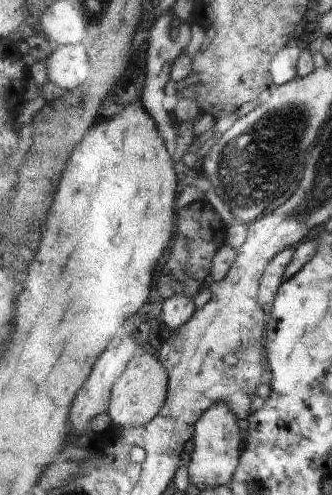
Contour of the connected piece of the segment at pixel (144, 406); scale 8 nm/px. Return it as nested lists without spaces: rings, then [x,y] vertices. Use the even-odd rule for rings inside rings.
[[[154,355],[136,357],[126,369],[121,380],[113,390],[114,405],[112,405],[112,420],[114,424],[123,424],[128,427],[146,427],[165,408],[169,401],[169,387],[171,376],[169,370]]]

